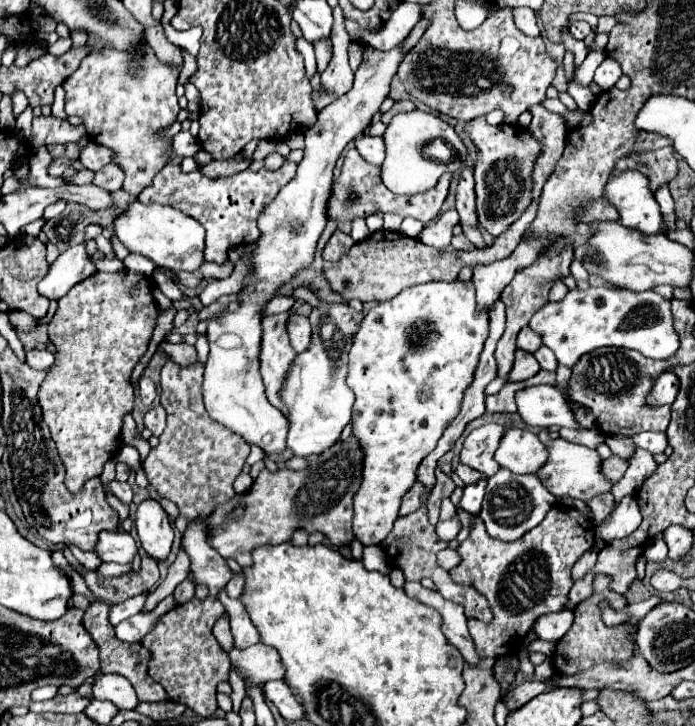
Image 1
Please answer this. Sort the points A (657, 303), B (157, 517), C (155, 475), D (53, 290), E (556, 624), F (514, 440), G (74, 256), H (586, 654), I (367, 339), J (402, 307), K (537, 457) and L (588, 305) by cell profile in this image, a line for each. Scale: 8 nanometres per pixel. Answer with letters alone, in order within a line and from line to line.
A L
B
C
D G
E
F K
H
I J

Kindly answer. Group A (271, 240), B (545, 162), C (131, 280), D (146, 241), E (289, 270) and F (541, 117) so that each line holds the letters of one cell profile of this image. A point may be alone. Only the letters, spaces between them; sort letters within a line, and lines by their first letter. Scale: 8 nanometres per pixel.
A E
B F
C
D

